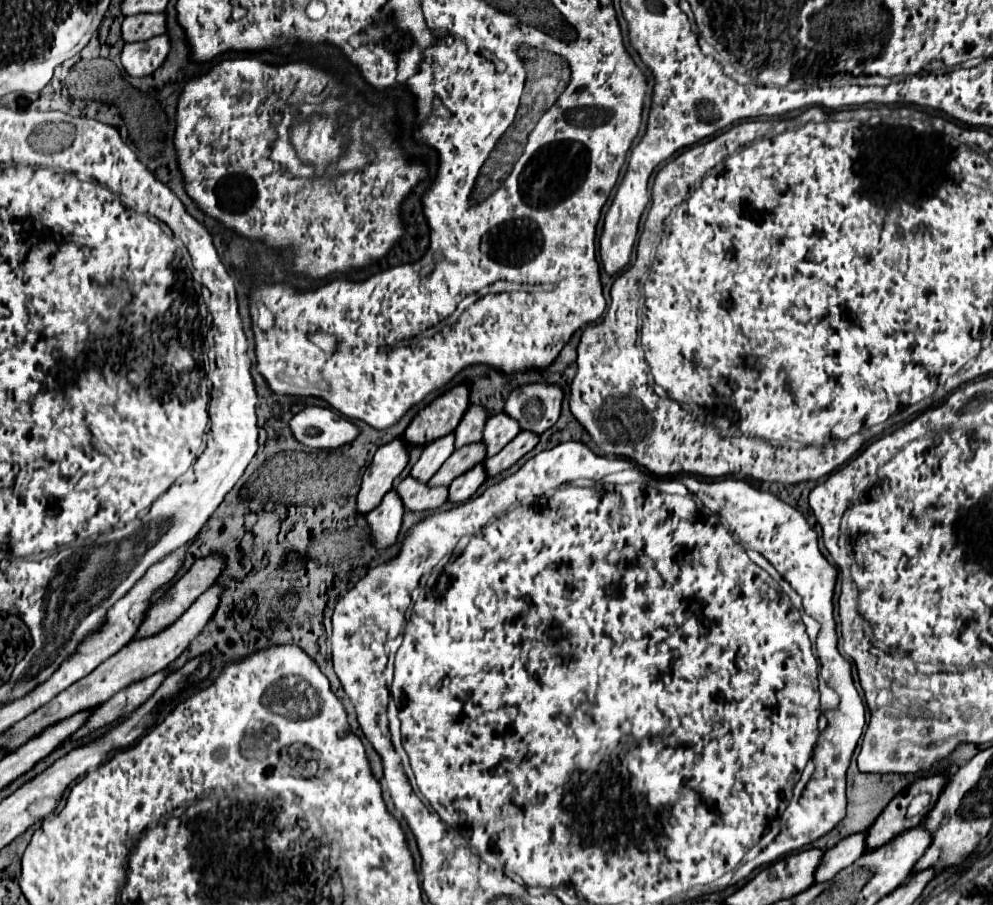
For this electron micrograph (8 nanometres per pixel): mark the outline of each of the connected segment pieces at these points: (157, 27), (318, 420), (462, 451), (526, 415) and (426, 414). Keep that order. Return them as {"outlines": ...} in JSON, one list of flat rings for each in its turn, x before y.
{"outlines":[[[166,13,158,15,130,15,122,23,122,37,126,43,148,41,166,33]],[[304,407,290,421,294,437,314,449,336,449,352,443,360,429,328,407]],[[482,441,478,443,470,443,466,447,456,449,446,461,444,465,438,469,438,473,430,479,430,485,450,485,458,475,462,475,464,471,468,471,470,467,474,467,476,463,484,461,486,457,486,447,482,447]],[[528,383,516,387,504,405,504,411,514,417,522,429,542,435,550,429,560,415,564,389,558,383]],[[460,383,438,395,430,405,416,413,402,435,404,441,408,445,424,445,452,433,468,409,468,397,470,383]]]}

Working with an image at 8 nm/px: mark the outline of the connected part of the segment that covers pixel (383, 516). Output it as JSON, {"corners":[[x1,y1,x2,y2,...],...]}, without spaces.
{"corners":[[390,489,380,501,380,505,374,507,374,511,366,515,372,527,372,537,376,547,384,549,396,541,400,525,402,525,402,513,404,513,402,499,396,489]]}

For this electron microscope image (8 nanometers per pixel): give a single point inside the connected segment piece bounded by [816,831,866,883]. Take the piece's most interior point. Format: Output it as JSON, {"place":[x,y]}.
{"place":[845,852]}

